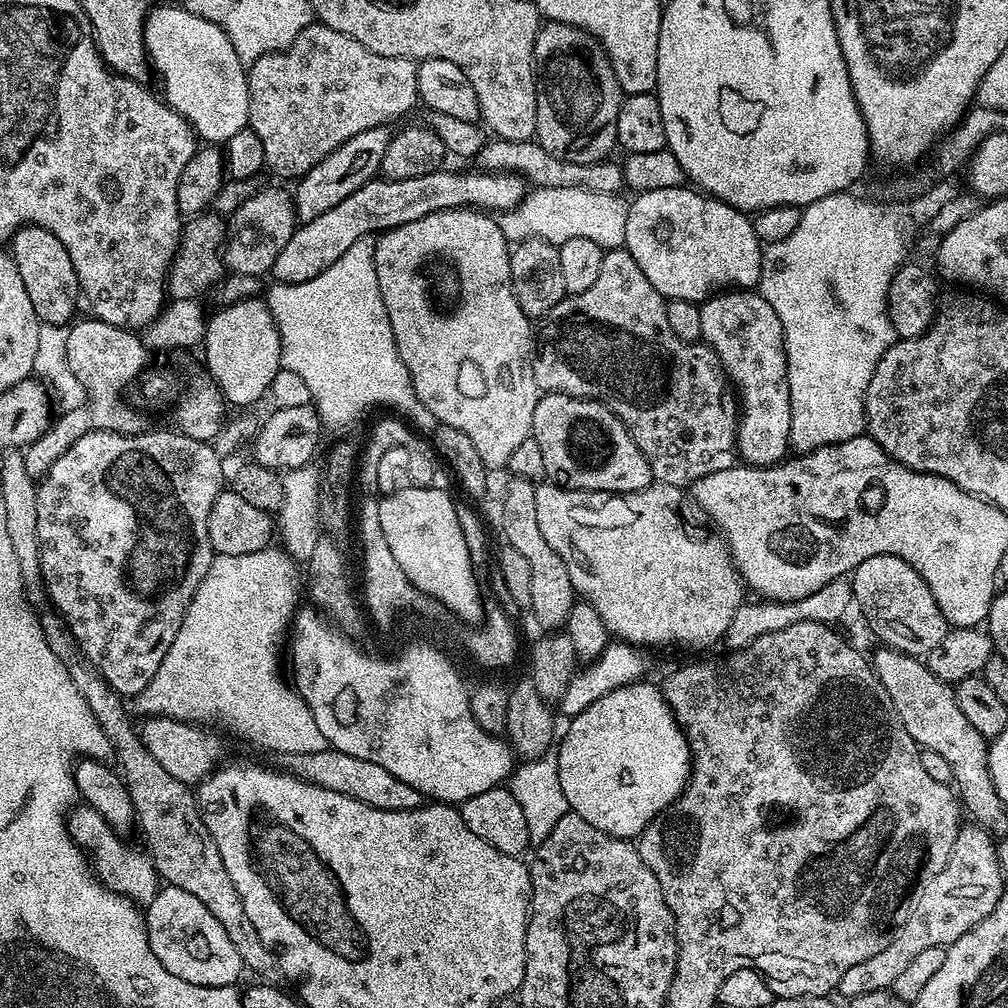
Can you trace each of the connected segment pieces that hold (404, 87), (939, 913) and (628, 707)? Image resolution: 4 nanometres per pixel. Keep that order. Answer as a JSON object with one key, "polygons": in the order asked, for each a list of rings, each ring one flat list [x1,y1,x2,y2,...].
{"polygons":[[[319,22,308,24,289,48,258,58,247,69,250,98,248,123,262,141,267,171,299,178,338,146,354,138,354,134,391,125,391,120,406,115,418,104,417,67,417,61,407,60,404,56,390,58,374,54,366,50,362,42,354,42,354,38,338,34,338,30,330,30,330,26]],[[971,822,965,823,946,866,919,885,914,898,907,901,904,921,893,931,890,946,874,954,874,958,866,958,866,962,846,970,840,979,839,995,851,998,874,990,891,989,894,978,898,978,903,968,917,954,922,954,922,950,947,949,948,945,962,938,962,934,978,926,982,918,989,916,1000,901,1000,895,1006,891,1006,879,996,857,996,847,993,837,983,828]],[[644,683,627,684,618,690,610,690,610,694,602,694,602,698,598,698,598,702,590,702,590,706,586,706,586,710,582,710,582,714,571,717,567,721,568,729,565,730,564,737,561,740,559,737,558,740,558,775,569,809,577,812,582,818,586,818,586,822,590,822,590,826,602,830,608,836,618,836,621,838,639,837,646,825,658,813,664,811,665,808,668,808,679,798,680,791,687,784,692,771,692,752,688,748,688,739,684,737,684,732,680,729,679,722,674,718,674,714,666,702,663,691,657,685,655,688,652,684]]]}

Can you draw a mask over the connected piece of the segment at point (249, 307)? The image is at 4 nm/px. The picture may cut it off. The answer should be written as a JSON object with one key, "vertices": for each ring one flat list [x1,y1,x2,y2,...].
{"vertices":[[259,297,238,300,233,304,223,305,214,316,207,319,202,350,206,360,205,368,213,381,219,386,229,405,248,406,260,398,265,397,270,382,275,374,280,372,283,360,281,358,281,336,278,334,277,324,267,303]]}

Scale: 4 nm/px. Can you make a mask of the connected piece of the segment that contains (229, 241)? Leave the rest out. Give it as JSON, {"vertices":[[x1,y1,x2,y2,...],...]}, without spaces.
{"vertices":[[261,187,246,202,242,202,240,209,231,213,227,221,222,253,227,271,237,276,250,274,263,277,271,273,274,258,282,254,282,246,290,242,297,227,296,202,293,193,289,189,287,192,284,188]]}

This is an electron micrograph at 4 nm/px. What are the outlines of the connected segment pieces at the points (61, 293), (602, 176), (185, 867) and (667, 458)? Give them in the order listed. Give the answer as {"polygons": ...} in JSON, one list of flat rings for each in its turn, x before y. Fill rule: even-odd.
{"polygons":[[[25,224,12,235,10,255,18,266,18,274,26,285,26,294,34,305,34,314,38,314,40,323,71,325,77,315,76,307,82,304,82,293,76,267,70,254,66,254,66,246,62,246,50,230,37,224]],[[492,138,485,143,478,157,479,167,486,172,514,172,526,178,529,185,538,188,581,188,598,190,598,194,620,194,625,191,624,169,615,159,595,160,589,164,570,162,550,154,545,148,530,140,502,140]],[[49,610,41,611,39,618,42,634,50,650,54,650,54,654,58,654,66,666,74,686,78,686,82,698,86,698,94,718,98,718,98,724,112,743,115,759,120,759,118,768,134,802,136,823,139,831,144,831,143,843,161,881,178,890,186,890,186,894,194,894,194,898,198,898,198,902,202,902,202,906,206,906,206,910,218,918,222,930,226,930,230,942,234,942,235,959,241,960,256,975,253,977,264,982,279,981,282,973,278,958,268,949,266,942,258,938,258,930,254,930,254,925,246,915,242,898,238,890,234,890,234,882,230,882,230,870,226,870,222,854,218,854,218,846,210,830,206,830,206,822,200,817,197,793,189,785,178,782,178,778,173,778,170,770,165,770,158,763,158,758,150,754,150,750,140,740,137,725,132,725,124,709,125,697,118,695,110,682,106,682,106,678,102,678,97,668,86,659,63,616,55,610]],[[614,248,605,251,602,258,602,271,598,274,598,279,591,284,587,290,582,290,582,294,573,296,565,295,564,299,558,302,556,308,552,308,542,318,541,326,538,328,538,347,534,352,532,369,536,379,537,389,541,393,565,392,571,396,585,396,587,400,602,400,611,408,618,419,625,424,652,471,653,481,678,486,687,489,693,484,697,484,706,474,718,474,718,470,726,470,737,463,738,453,736,451,736,426,738,423,735,415,728,416,728,408,724,405,724,384,726,377,724,367,720,364,716,351,713,348,705,347,703,343,683,340,674,334,670,321,666,319,666,301,658,290,654,290,654,285,642,274,638,262,628,253,627,248]]]}

